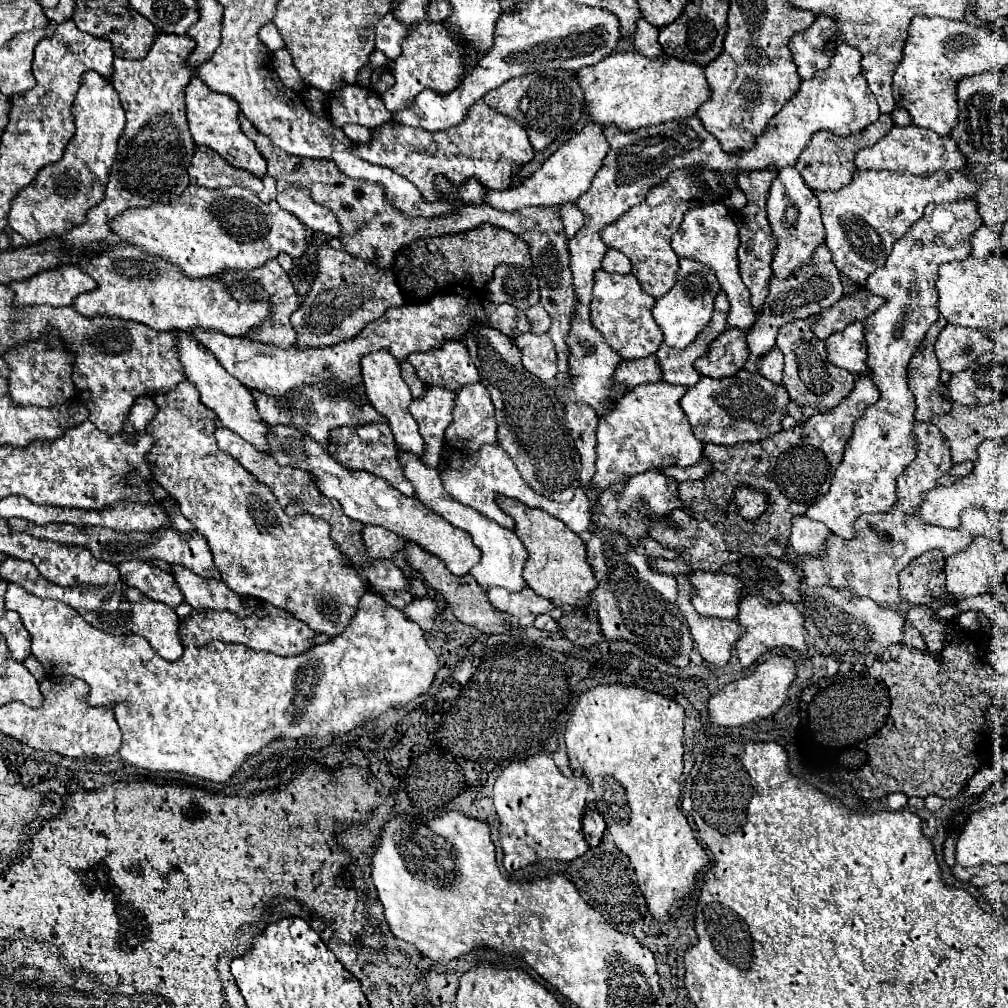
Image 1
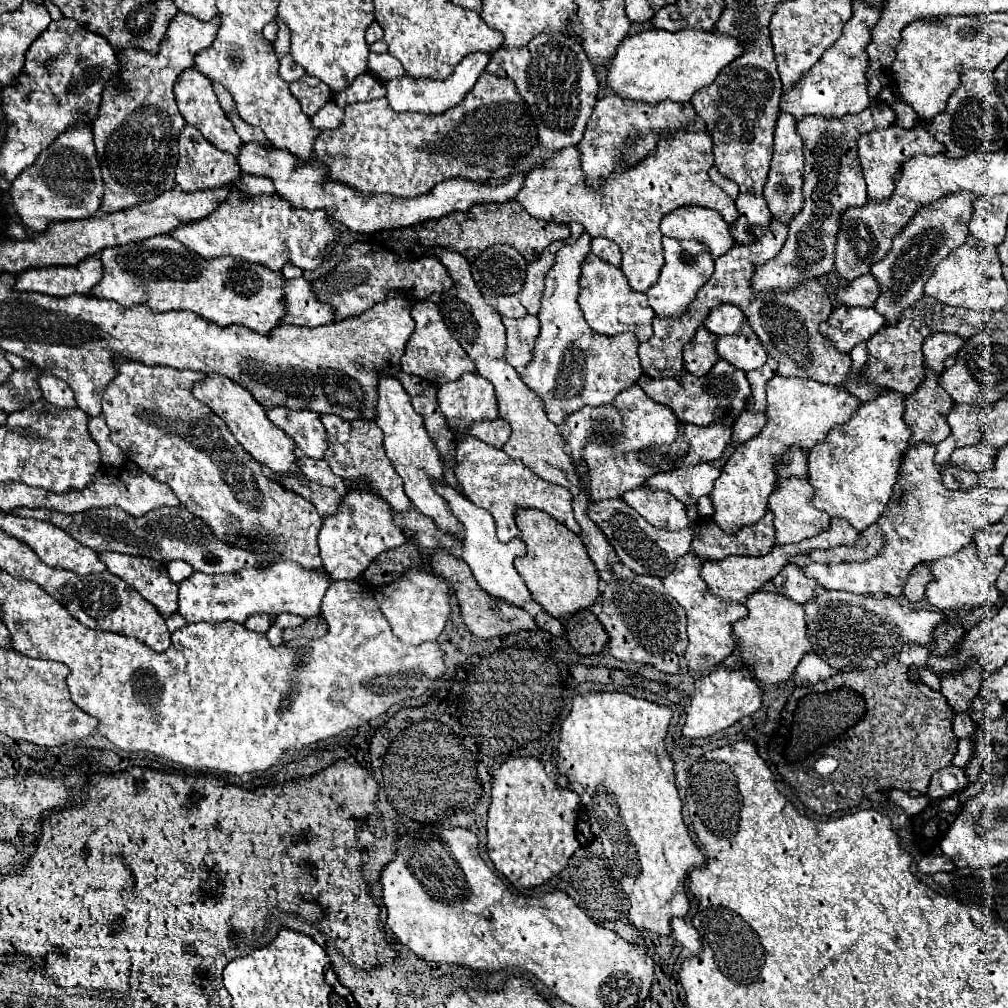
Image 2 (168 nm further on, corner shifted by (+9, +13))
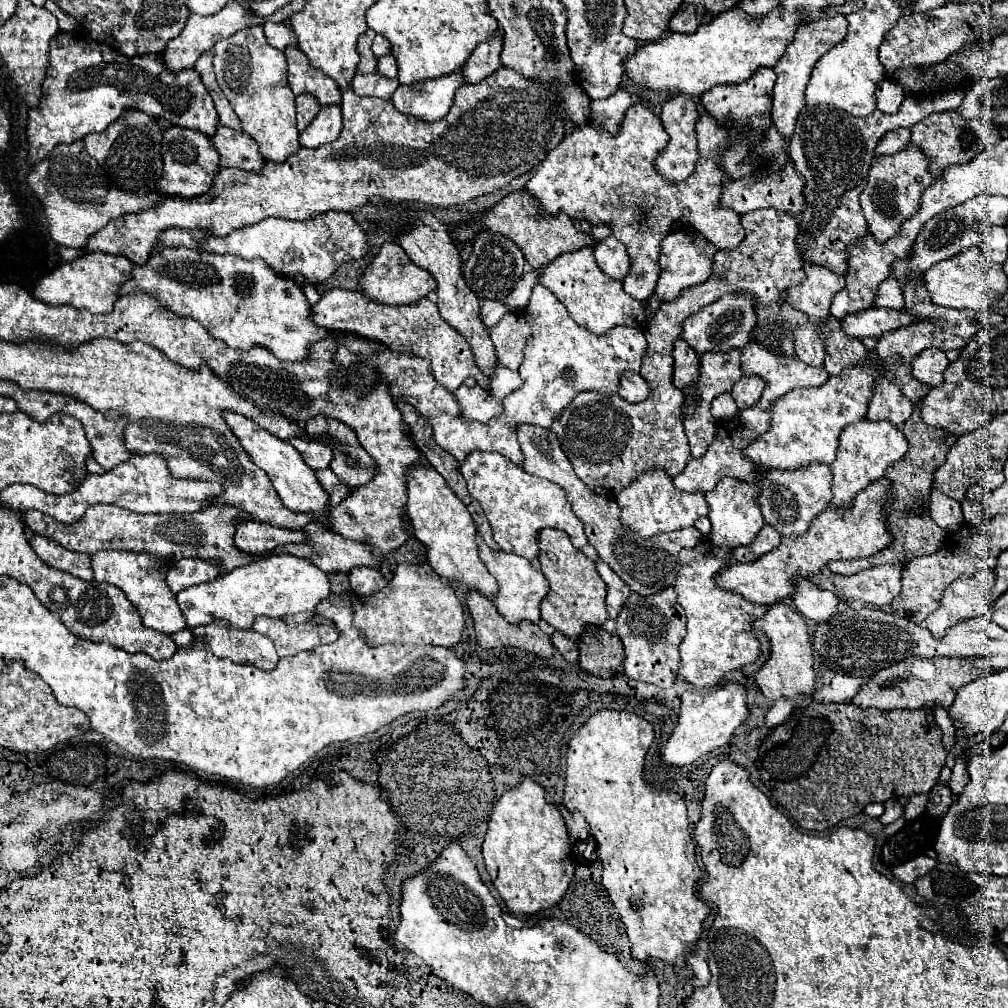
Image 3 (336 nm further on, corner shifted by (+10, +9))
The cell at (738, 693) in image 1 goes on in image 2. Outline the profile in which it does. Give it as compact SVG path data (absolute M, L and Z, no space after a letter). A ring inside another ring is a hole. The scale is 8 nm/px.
M749 667L729 671L729 669L717 669L701 679L695 681L695 691L691 697L691 705L687 711L687 721L683 725L683 735L693 737L709 737L735 721L739 721L743 715L753 715L761 707L761 687L753 673L749 673Z

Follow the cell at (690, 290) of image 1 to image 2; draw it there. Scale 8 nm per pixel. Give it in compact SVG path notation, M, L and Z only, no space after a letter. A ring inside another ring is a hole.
M663 237L663 253L665 253L665 265L661 269L659 281L647 291L649 305L653 307L657 317L669 319L685 315L687 307L693 303L697 291L707 283L707 279L713 273L713 259L709 251L697 243L697 241L679 241L671 237Z

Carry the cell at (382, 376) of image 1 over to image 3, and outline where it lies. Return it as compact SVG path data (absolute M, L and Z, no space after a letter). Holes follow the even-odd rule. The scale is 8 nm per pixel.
M410 467L408 479L408 515L414 527L414 537L426 545L428 549L428 563L434 571L448 579L450 583L462 583L468 591L478 591L480 595L492 599L498 591L496 579L488 573L486 565L480 561L478 555L478 539L476 539L476 525L466 511L464 503L450 491L442 475L434 467Z

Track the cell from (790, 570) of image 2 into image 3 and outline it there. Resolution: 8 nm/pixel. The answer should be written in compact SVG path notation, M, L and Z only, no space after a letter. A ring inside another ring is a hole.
M802 577L796 581L796 587L798 591L792 595L792 603L810 621L826 623L838 613L838 605L842 599L834 591L820 589L812 581Z

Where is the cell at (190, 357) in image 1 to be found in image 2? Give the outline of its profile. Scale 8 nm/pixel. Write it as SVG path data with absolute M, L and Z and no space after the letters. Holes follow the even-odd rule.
M207 375L207 381L195 383L193 395L195 395L195 399L199 399L201 403L205 403L215 415L219 415L227 423L227 427L233 433L233 437L261 465L267 465L275 473L297 471L297 467L295 467L295 443L293 443L293 439L287 433L279 431L279 427L275 427L267 419L265 409L259 407L259 403L255 403L253 395L247 389L239 387L239 383L231 383L231 379L227 379L225 375Z

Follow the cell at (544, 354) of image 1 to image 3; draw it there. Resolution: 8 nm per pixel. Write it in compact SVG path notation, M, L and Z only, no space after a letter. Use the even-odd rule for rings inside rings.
M506 313L498 325L488 329L496 349L496 357L504 367L518 371L522 363L522 349L526 347L530 331L532 329L522 313Z

